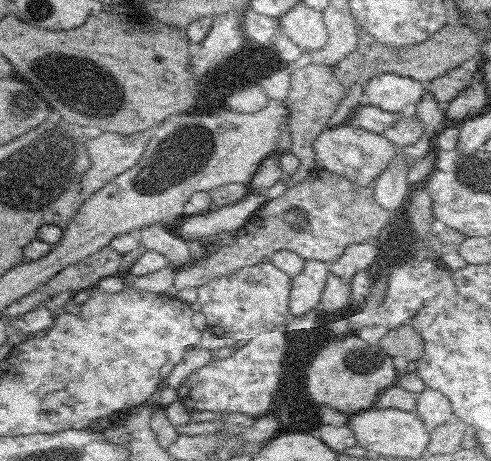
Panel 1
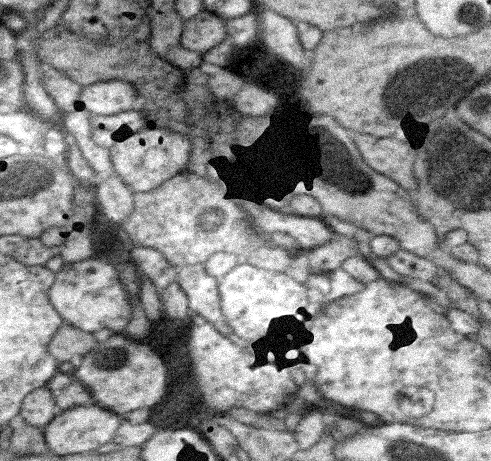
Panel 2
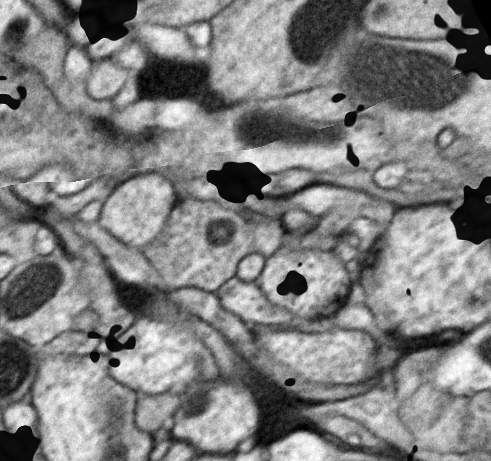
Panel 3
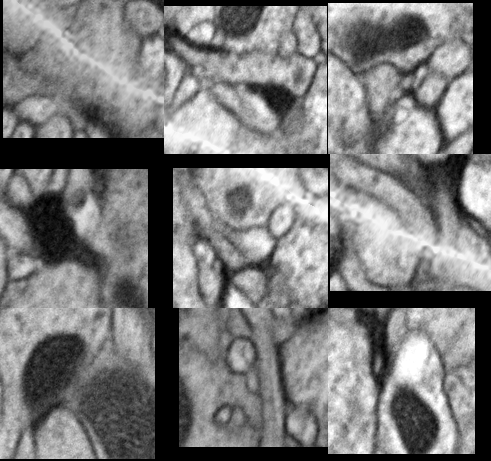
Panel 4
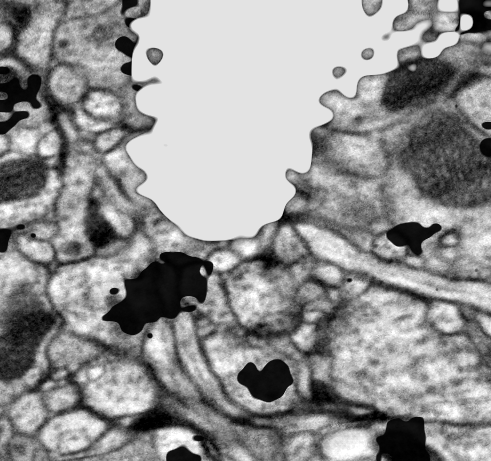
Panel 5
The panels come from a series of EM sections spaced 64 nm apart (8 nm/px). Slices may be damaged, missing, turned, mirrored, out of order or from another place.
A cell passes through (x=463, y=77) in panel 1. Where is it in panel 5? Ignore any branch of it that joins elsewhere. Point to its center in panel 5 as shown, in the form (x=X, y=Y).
(x=70, y=84)

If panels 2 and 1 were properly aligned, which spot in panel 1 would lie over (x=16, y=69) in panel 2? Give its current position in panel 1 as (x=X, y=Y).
(x=490, y=66)

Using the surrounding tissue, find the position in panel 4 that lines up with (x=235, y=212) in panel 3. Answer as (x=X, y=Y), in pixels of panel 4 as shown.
(x=224, y=223)

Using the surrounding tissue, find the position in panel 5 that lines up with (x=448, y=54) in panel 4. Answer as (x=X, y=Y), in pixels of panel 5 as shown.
(x=27, y=408)

